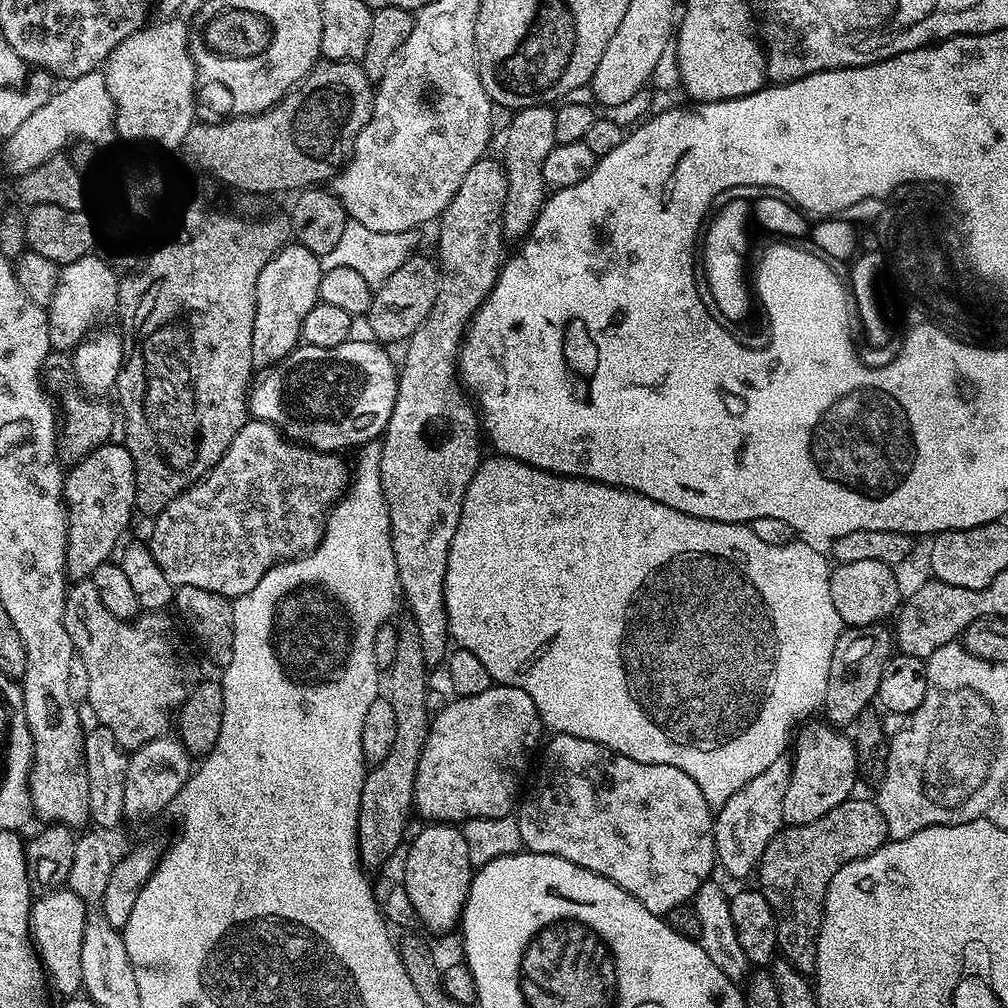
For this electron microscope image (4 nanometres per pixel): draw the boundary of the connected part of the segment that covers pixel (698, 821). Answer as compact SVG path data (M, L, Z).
M556 734L551 739L552 741L548 745L546 745L547 743L543 745L543 748L545 747L544 757L540 760L540 769L536 772L536 781L533 782L532 789L528 792L528 797L526 797L526 792L526 795L518 804L518 815L515 819L518 830L521 831L523 847L529 852L554 854L558 858L566 858L570 862L574 862L578 866L582 866L610 882L622 886L622 890L626 890L626 894L638 898L638 902L642 902L642 906L646 906L646 910L650 910L650 914L655 916L667 917L668 912L674 910L674 906L682 906L689 903L695 897L699 888L713 875L712 864L714 868L714 865L717 863L716 843L712 837L714 808L713 805L706 802L702 790L698 790L694 778L690 778L690 774L678 770L678 766L634 762L634 758L626 758L622 754L618 754L598 742L590 742L586 738L574 738L573 736Z

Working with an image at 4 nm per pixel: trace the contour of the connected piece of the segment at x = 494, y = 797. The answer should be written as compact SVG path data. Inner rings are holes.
M493 683L482 694L452 698L437 716L435 713L431 717L426 746L422 746L422 758L418 758L418 774L414 774L413 804L420 800L420 788L424 788L424 784L428 784L428 788L432 788L432 784L444 784L444 792L432 792L432 804L428 804L425 821L456 826L470 819L513 815L521 795L520 783L528 772L528 759L536 743L537 748L541 743L540 732L540 715L534 706L534 698L530 698L526 690Z

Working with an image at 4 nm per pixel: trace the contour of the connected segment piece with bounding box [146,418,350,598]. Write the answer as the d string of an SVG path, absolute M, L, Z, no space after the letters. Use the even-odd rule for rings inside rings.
M249 419L248 423L242 426L242 430L238 430L238 434L234 434L234 442L230 442L230 446L222 454L220 461L197 484L193 484L181 496L174 498L174 502L170 502L170 506L166 506L166 510L159 512L151 521L152 537L147 537L146 543L148 549L152 551L154 562L158 562L162 574L166 574L168 581L176 588L199 586L201 590L210 590L214 594L222 594L229 598L235 598L254 590L254 586L258 581L275 564L285 560L294 560L297 556L303 556L311 552L320 543L324 536L324 525L328 513L332 511L333 504L344 495L350 483L350 468L349 465L344 465L342 457L343 455L334 452L319 452L313 448L305 447L301 443L295 443L287 439L274 425L268 424L264 420Z

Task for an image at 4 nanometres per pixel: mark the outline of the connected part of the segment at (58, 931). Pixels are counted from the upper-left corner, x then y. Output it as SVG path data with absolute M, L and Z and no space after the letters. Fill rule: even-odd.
M52 890L41 896L44 896L41 900L39 897L32 901L32 915L28 918L30 935L51 987L53 984L61 992L61 997L68 998L79 993L82 988L80 955L84 917L88 915L89 906L78 894L69 890Z

